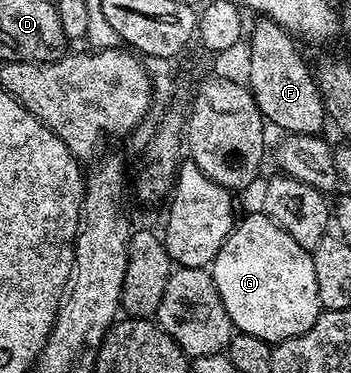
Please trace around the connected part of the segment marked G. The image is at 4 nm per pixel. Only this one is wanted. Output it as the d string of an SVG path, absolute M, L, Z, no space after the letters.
M266 212L251 213L247 218L240 220L235 228L231 230L230 235L225 239L225 243L221 247L221 251L217 251L215 260L209 266L209 272L213 283L217 287L217 291L221 295L221 303L225 303L225 311L229 315L232 326L240 333L248 333L249 335L257 335L257 339L265 339L272 343L280 341L288 341L297 335L307 333L309 327L313 327L313 323L317 323L321 306L319 303L319 292L317 291L317 271L313 271L313 259L311 253L305 247L301 247L301 243L297 243L297 239L293 239L293 235L289 235L279 224L271 220Z

